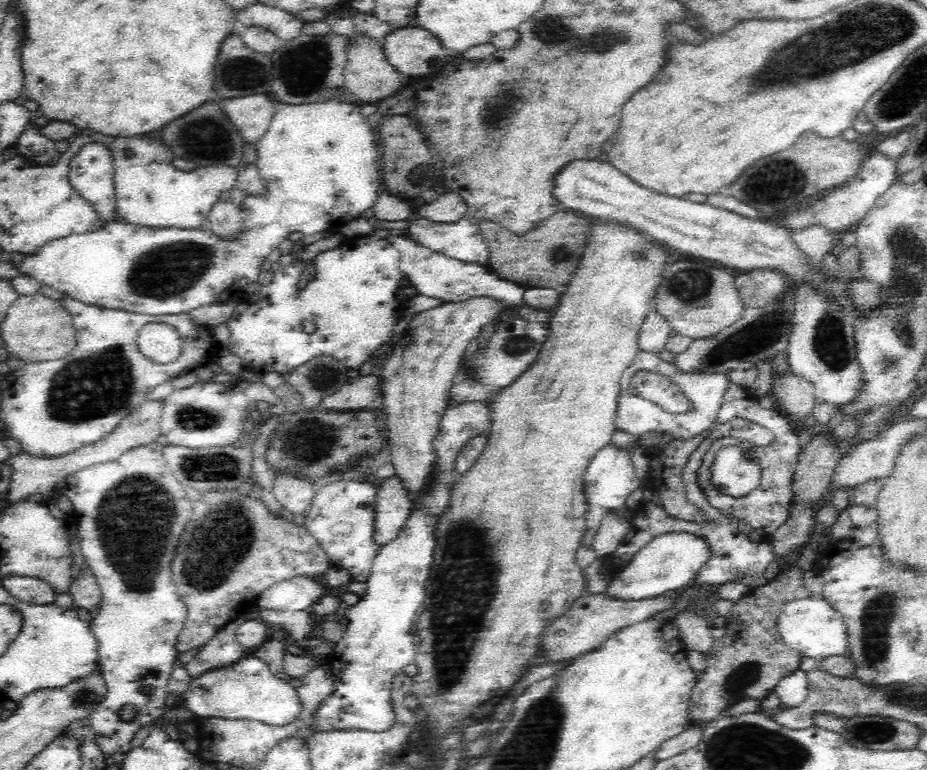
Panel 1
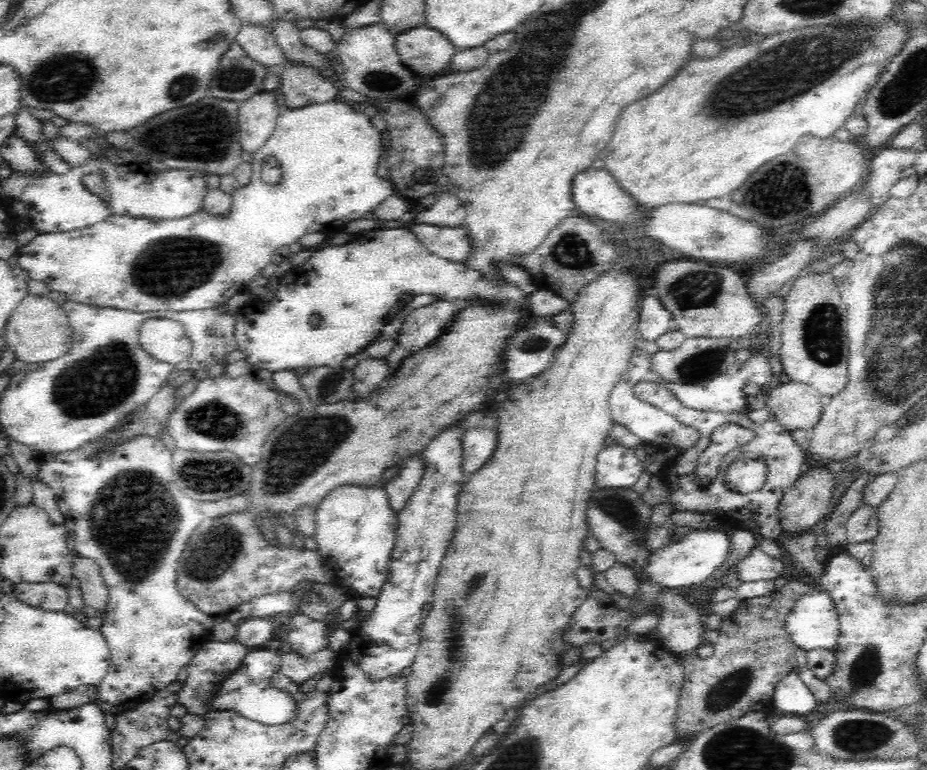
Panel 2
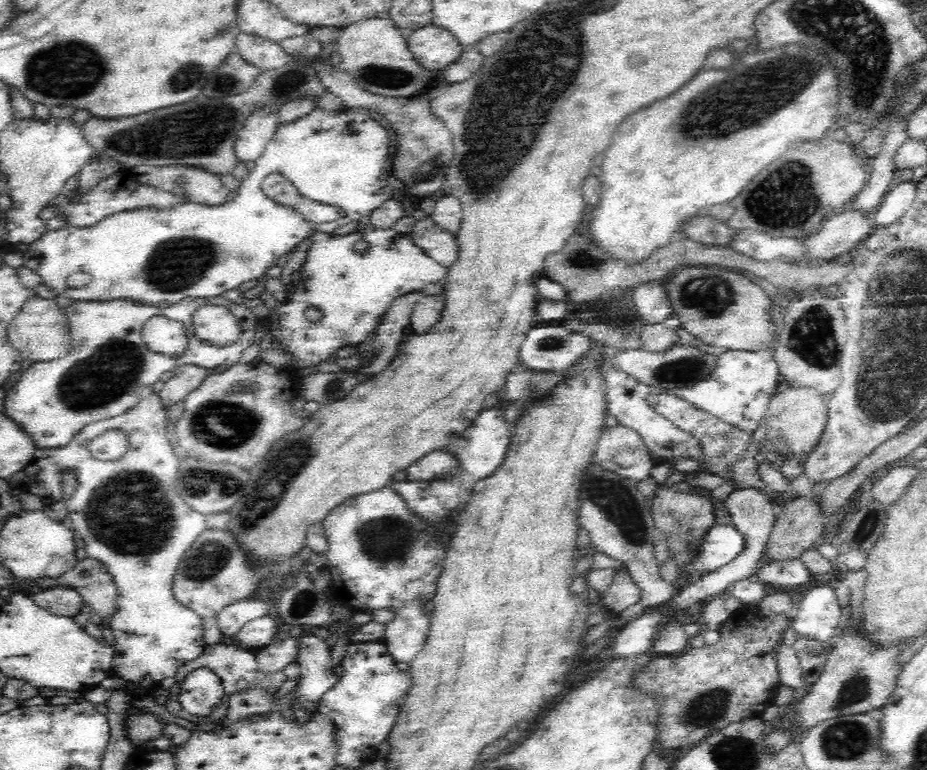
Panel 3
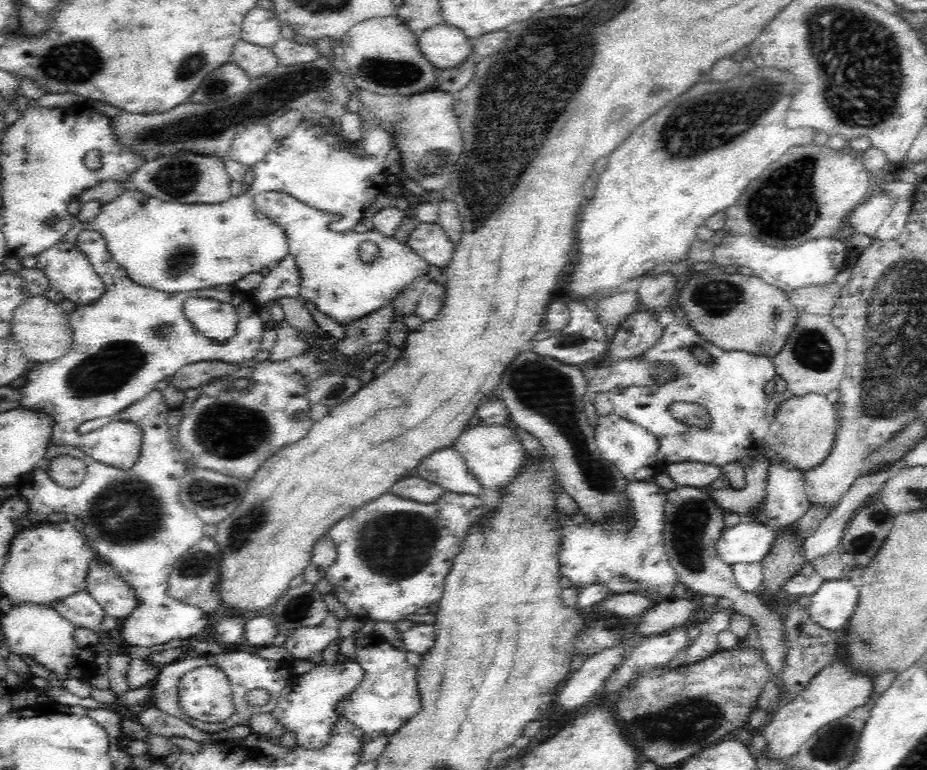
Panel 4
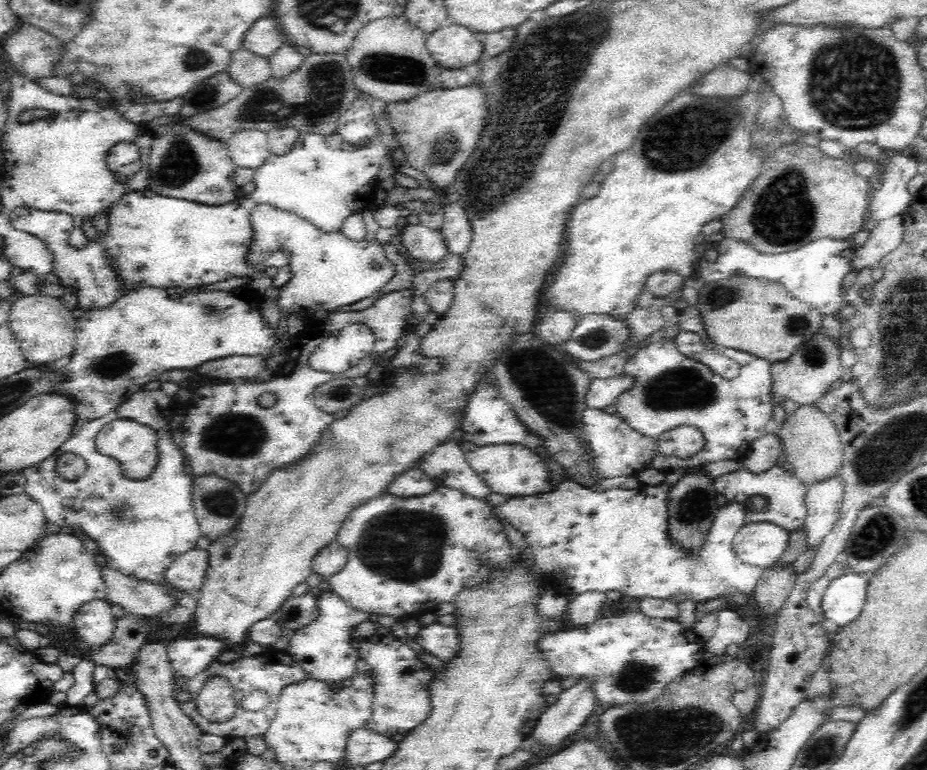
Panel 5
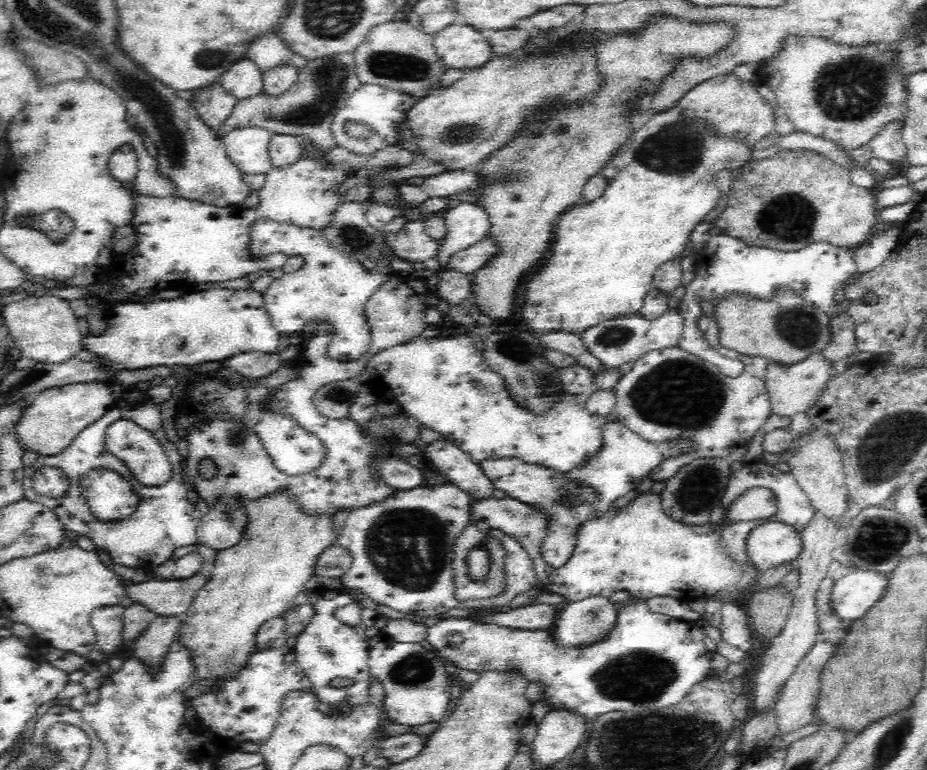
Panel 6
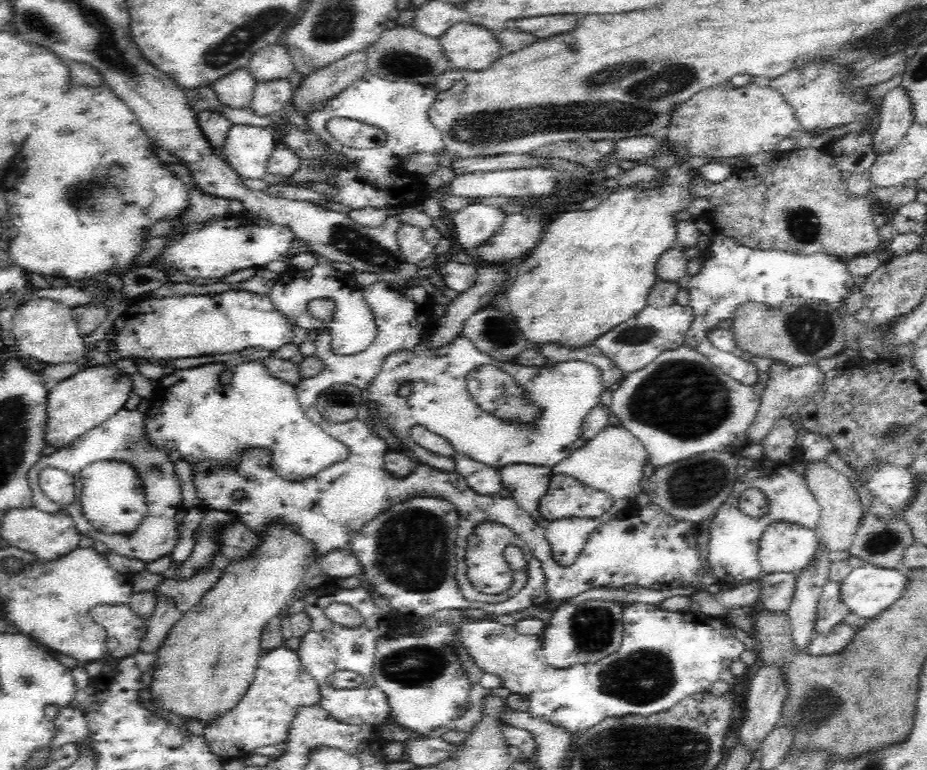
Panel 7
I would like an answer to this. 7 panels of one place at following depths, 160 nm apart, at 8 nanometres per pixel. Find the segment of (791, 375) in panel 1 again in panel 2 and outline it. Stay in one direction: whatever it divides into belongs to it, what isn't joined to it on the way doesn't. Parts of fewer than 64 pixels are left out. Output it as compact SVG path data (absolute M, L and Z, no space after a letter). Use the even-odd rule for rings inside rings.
M790 380L766 393L765 408L788 431L810 432L823 411L820 398L812 385Z

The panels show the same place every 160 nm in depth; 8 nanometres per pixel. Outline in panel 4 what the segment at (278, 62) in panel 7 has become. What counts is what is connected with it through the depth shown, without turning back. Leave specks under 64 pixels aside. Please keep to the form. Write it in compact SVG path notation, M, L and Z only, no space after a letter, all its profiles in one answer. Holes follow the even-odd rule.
M256 6L246 16L241 28L241 38L245 41L269 46L276 44L282 38L280 19L268 6L268 10Z

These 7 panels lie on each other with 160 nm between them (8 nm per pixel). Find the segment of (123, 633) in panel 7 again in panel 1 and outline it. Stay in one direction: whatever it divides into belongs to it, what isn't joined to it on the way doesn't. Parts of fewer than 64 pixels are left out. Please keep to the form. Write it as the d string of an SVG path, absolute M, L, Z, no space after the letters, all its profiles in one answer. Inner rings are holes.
M6 576L1 579L4 590L28 604L52 604L58 594L50 584L32 576Z

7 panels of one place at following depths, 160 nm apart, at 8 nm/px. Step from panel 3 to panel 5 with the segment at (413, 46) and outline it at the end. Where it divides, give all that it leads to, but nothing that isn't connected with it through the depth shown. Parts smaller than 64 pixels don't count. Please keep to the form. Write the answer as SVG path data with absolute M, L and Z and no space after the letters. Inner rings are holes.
M449 21L427 33L425 43L436 63L448 70L479 62L483 49L474 32Z

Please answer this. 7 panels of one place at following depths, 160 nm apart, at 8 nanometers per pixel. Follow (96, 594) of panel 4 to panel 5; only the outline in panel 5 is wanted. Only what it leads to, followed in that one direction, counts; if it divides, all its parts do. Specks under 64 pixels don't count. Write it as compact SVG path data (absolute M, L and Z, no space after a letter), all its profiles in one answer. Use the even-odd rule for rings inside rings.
M102 566L100 573L106 589L105 599L111 606L122 608L125 615L149 619L164 610L174 608L176 604L176 601L156 584L137 580L108 566Z

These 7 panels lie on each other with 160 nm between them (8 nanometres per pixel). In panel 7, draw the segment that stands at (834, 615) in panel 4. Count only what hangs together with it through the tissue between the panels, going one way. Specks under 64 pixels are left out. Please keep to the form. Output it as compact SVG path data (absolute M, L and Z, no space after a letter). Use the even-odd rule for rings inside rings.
M873 565L853 569L841 582L841 602L860 618L872 618L888 610L901 595L908 577L903 569Z

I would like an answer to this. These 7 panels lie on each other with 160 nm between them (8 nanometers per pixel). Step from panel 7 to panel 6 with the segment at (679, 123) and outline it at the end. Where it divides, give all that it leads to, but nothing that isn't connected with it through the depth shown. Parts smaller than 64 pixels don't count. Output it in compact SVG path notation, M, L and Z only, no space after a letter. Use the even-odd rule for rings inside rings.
M728 72L694 86L680 98L678 106L683 106L683 116L688 120L690 117L698 117L699 120L716 126L721 136L741 138L754 145L762 138L772 136L774 130L775 103L766 102L760 96L757 87L758 84L740 80L734 72Z

